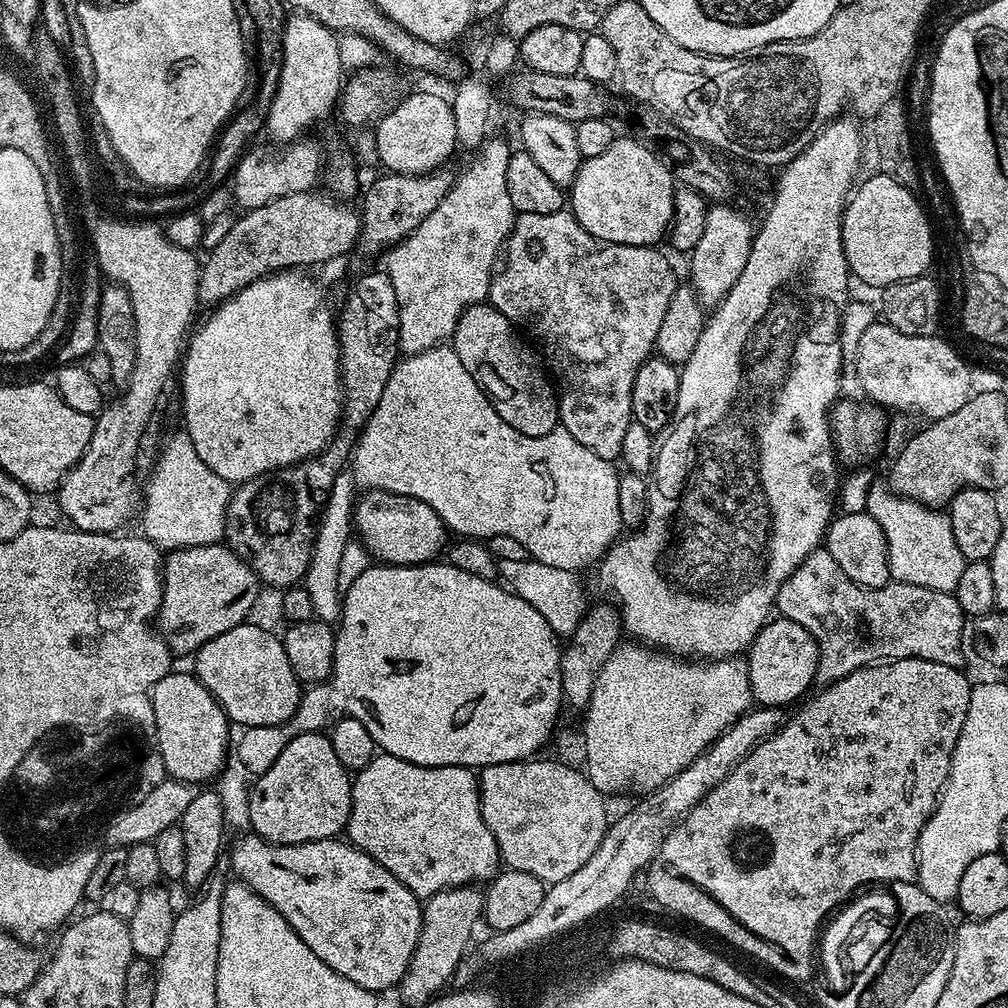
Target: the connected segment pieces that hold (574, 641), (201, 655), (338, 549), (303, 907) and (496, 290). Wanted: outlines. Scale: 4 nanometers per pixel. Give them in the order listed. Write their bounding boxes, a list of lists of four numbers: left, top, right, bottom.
[[560,604,622,710],[194,622,302,728],[303,478,358,622],[232,835,424,994],[487,210,678,462]]

